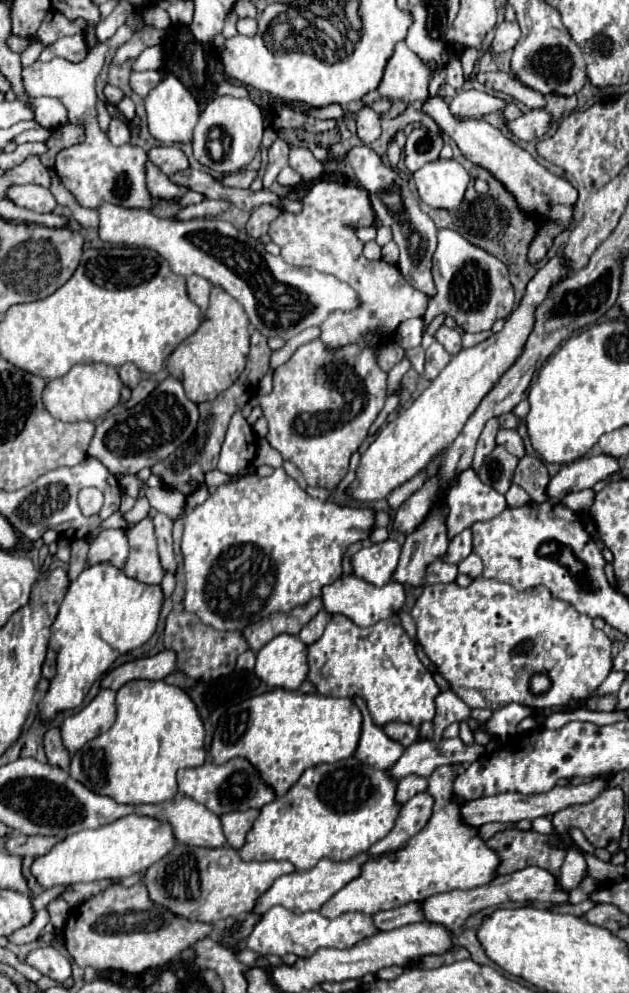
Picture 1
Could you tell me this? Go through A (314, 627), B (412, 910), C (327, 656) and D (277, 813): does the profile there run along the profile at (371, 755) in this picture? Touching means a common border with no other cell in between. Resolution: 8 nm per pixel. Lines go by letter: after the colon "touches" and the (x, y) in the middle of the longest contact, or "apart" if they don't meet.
A: apart
B: apart
C: touches (376, 724)
D: touches (369, 765)

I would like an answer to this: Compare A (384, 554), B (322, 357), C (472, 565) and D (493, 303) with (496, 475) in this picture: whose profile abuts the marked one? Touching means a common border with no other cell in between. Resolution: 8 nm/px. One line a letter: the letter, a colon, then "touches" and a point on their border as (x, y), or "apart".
A: apart
B: apart
C: apart
D: apart

